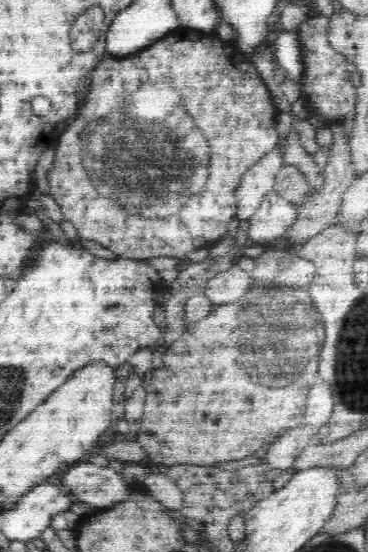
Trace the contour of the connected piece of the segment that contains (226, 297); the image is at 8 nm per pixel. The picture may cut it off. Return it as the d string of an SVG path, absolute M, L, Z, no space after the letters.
M235 262L227 271L214 273L203 292L213 305L233 303L244 298L252 282L251 273L241 269Z

